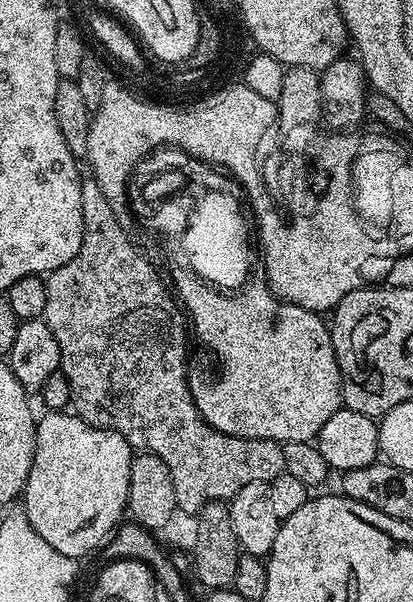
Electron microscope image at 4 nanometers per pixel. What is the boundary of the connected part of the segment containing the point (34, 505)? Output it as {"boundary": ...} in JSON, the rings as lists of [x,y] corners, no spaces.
{"boundary":[[[48,412],[36,423],[36,447],[32,467],[24,485],[22,509],[34,532],[62,556],[83,560],[91,550],[99,551],[106,539],[121,525],[128,508],[132,445],[118,432],[83,422],[75,412]]]}

